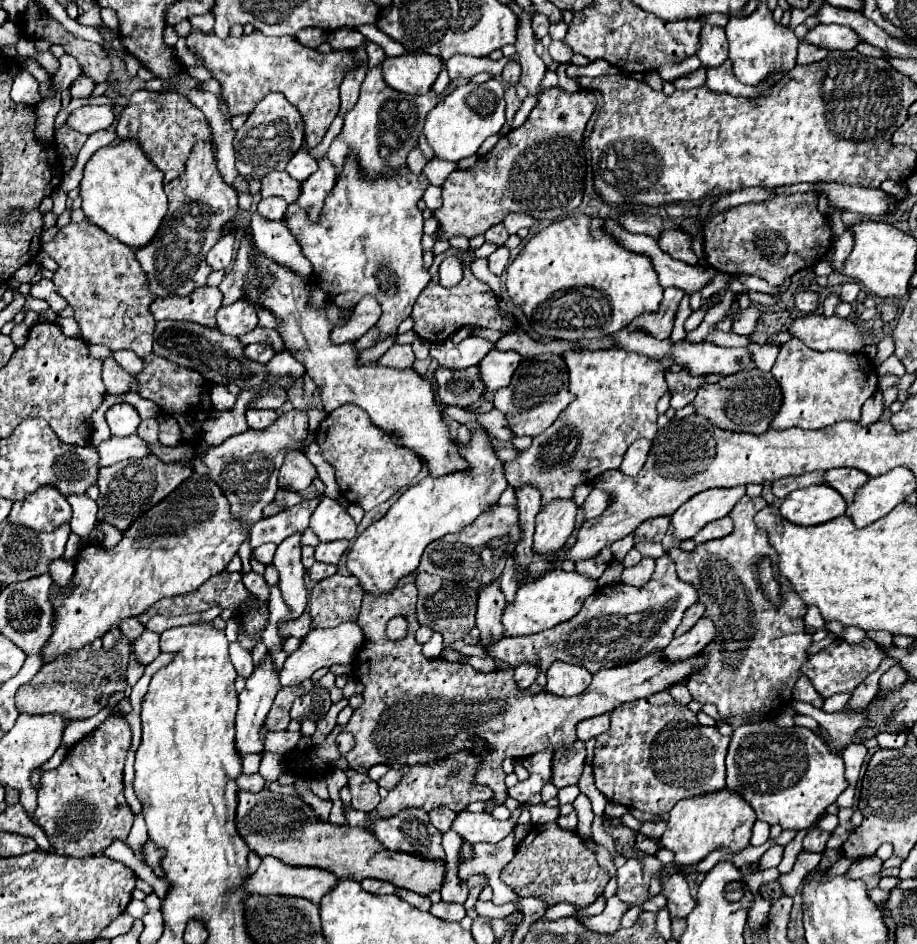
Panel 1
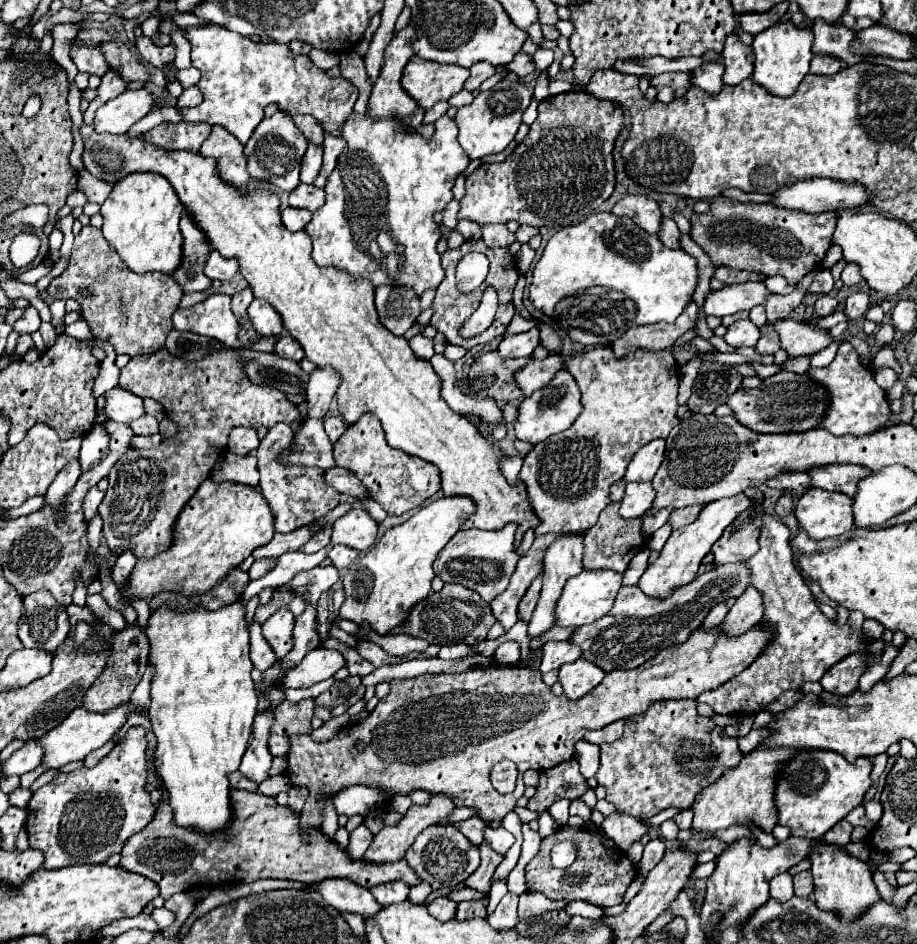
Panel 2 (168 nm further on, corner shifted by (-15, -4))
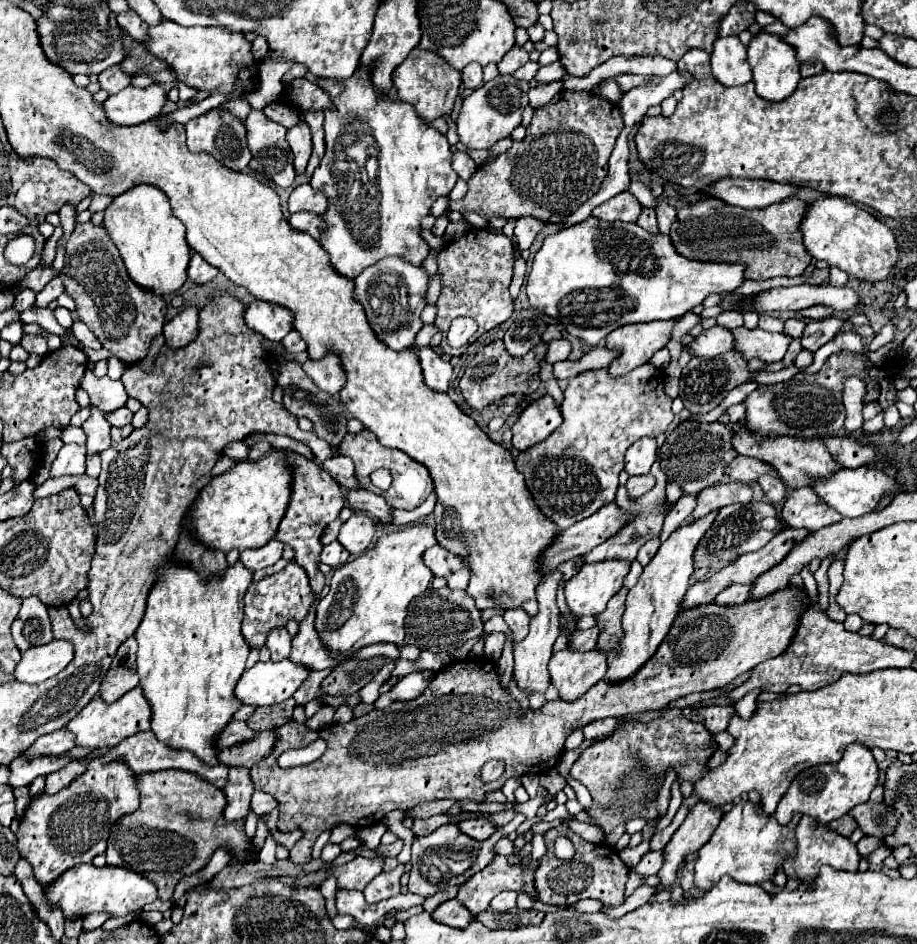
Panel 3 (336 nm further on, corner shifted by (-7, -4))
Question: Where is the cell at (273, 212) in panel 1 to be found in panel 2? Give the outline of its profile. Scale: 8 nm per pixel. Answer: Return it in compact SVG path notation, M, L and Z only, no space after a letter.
M289 206L281 212L281 222L289 230L303 230L303 224L307 224L307 220L311 220L311 212L307 212L307 210Z

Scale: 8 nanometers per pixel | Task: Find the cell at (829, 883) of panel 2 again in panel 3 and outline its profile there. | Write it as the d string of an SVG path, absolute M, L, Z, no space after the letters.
M803 816L795 828L795 838L797 838L797 854L793 858L787 858L783 862L783 870L787 876L797 876L803 884L813 882L821 866L831 866L831 868L843 868L843 870L857 870L859 868L859 854L855 844L841 836L839 832L831 830L825 824L819 824L815 818Z

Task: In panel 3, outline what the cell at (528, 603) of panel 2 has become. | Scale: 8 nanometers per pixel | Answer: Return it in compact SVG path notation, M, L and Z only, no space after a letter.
M521 608L519 610L507 610L503 614L503 618L505 618L515 642L521 642L527 636L527 632L529 632L529 620L531 618Z

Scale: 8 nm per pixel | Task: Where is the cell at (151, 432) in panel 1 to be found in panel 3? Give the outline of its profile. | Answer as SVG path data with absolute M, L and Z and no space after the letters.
M117 408L115 412L109 412L109 414L105 414L107 416L107 420L109 420L109 424L111 426L125 426L125 424L131 424L131 418L133 418L133 412L129 410L129 408Z

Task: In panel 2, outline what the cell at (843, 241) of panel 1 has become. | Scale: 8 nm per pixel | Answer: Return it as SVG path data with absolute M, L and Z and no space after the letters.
M847 262L847 268L841 274L841 280L845 286L855 286L861 282L861 272L859 272L859 264L855 262Z

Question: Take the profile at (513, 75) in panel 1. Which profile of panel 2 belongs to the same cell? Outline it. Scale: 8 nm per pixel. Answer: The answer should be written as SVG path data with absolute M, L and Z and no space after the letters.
M519 52L519 56L515 56L513 62L509 62L509 70L515 72L519 78L525 78L525 76L529 76L529 74L535 72L533 58L527 56L525 52Z

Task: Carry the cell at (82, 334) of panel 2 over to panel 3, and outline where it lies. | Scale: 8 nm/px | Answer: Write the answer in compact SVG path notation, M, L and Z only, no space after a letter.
M30 307L20 313L20 320L26 324L38 324L44 330L60 337L64 336L67 331L67 329L63 328L57 323L57 320L53 314L53 310L48 307Z

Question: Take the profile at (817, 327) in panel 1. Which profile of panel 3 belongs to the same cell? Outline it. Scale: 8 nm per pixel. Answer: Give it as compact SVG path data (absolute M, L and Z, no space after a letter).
M745 326L733 330L733 340L735 340L733 350L739 352L745 358L745 362L757 358L767 364L783 360L785 352L791 344L791 336L787 336L787 334L765 332L761 328L747 330Z

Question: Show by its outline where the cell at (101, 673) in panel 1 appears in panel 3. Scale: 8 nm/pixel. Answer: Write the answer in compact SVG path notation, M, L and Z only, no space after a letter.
M131 636L119 646L115 660L101 684L99 696L107 702L119 700L125 692L139 686L139 676L135 672L135 654L137 654L137 640Z

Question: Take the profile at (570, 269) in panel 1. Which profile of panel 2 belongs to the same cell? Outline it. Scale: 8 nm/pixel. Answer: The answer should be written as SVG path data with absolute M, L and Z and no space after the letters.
M597 212L589 218L585 218L583 222L579 224L573 224L573 226L567 226L563 230L559 230L557 234L553 234L541 254L541 260L537 262L535 270L533 270L533 282L529 286L529 300L531 304L541 310L545 316L549 316L573 342L579 342L579 344L585 344L585 346L603 346L603 344L609 344L613 340L617 340L619 336L623 336L627 330L635 328L635 326L641 326L641 324L655 324L655 322L673 322L685 308L687 300L691 300L693 292L695 292L695 286L697 286L697 262L693 256L689 256L685 250L673 250L673 248L667 248L657 236L647 236L647 232L643 232L639 226L635 226L629 218L623 218L623 216L615 216L613 212Z

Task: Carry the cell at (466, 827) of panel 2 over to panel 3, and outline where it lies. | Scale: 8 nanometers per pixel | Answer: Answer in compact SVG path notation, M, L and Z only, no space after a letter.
M469 818L469 820L463 820L461 824L459 824L459 828L467 834L467 836L471 836L471 838L475 838L475 840L487 840L487 838L491 838L495 832L497 832L497 828L495 828L495 824L491 824L489 820L485 820L485 818Z

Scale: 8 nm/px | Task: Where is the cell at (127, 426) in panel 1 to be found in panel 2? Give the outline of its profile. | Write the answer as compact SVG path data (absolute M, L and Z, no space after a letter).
M113 388L105 394L107 404L105 404L105 412L111 420L129 426L133 420L139 420L141 416L145 416L143 410L143 400L123 388Z

